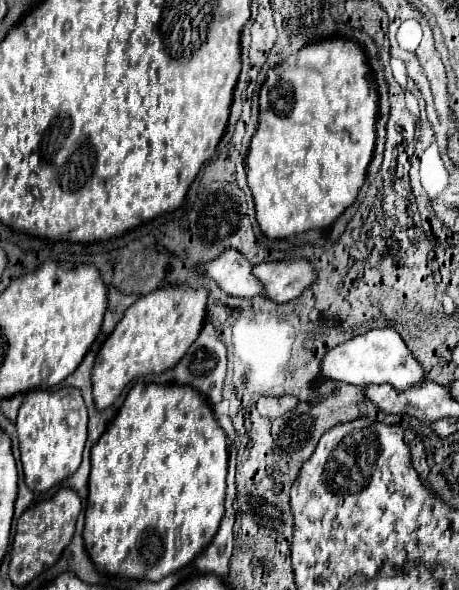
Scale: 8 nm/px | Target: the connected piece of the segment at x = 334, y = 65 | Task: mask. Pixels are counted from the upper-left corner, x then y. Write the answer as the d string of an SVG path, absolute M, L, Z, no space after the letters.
M323 40L323 42L313 42L311 46L305 46L299 50L299 54L293 54L283 62L283 66L277 66L277 70L269 70L265 84L261 86L259 92L259 128L253 134L249 154L247 154L247 184L251 188L253 200L255 200L255 212L257 212L257 222L261 232L271 238L271 240L283 240L291 236L299 236L309 230L327 230L343 212L347 206L351 206L359 194L359 188L365 182L367 176L367 166L373 158L375 150L375 126L377 126L377 116L379 116L379 94L377 94L377 84L373 78L373 72L365 60L365 54L357 48L355 42L351 40Z

